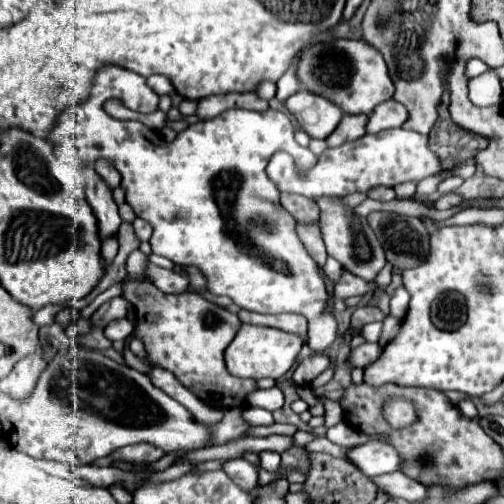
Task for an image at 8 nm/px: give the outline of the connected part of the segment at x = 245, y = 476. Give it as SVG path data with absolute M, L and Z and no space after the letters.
M241 458L229 460L229 462L225 462L223 470L243 490L253 490L257 484L257 468L253 464L249 464L247 460L241 460Z

